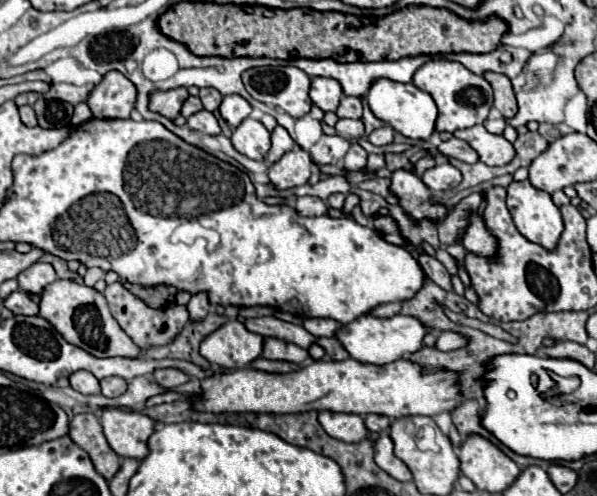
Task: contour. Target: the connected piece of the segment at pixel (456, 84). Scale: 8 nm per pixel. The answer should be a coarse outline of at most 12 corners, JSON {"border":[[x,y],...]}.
{"border":[[427,61],[413,85],[439,109],[437,131],[481,125],[487,79],[461,63]]}

